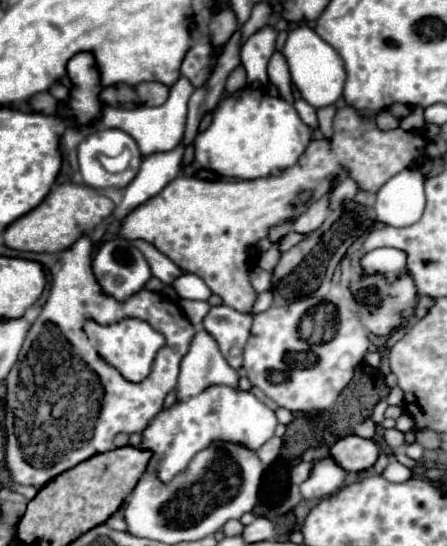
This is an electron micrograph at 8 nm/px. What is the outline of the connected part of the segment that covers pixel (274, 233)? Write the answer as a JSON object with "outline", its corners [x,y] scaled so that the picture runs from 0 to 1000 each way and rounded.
{"outline":[[[644,401],[644,408],[626,408],[626,416],[609,416],[609,423],[600,423],[604,445],[622,445],[644,427],[644,419],[653,416],[653,408],[658,408],[658,401]]]}

